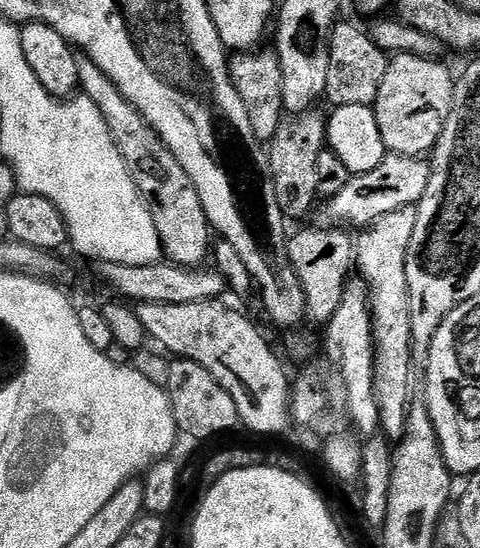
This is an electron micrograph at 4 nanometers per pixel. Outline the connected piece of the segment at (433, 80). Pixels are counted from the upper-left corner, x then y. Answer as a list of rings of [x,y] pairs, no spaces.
[[[399,52],[391,55],[389,62],[388,70],[384,70],[384,82],[380,82],[380,94],[376,94],[372,105],[376,114],[376,126],[380,126],[380,138],[384,138],[387,153],[396,156],[425,157],[433,153],[448,122],[448,114],[454,105],[455,73],[450,73],[441,64],[441,59],[420,57],[414,53]]]

